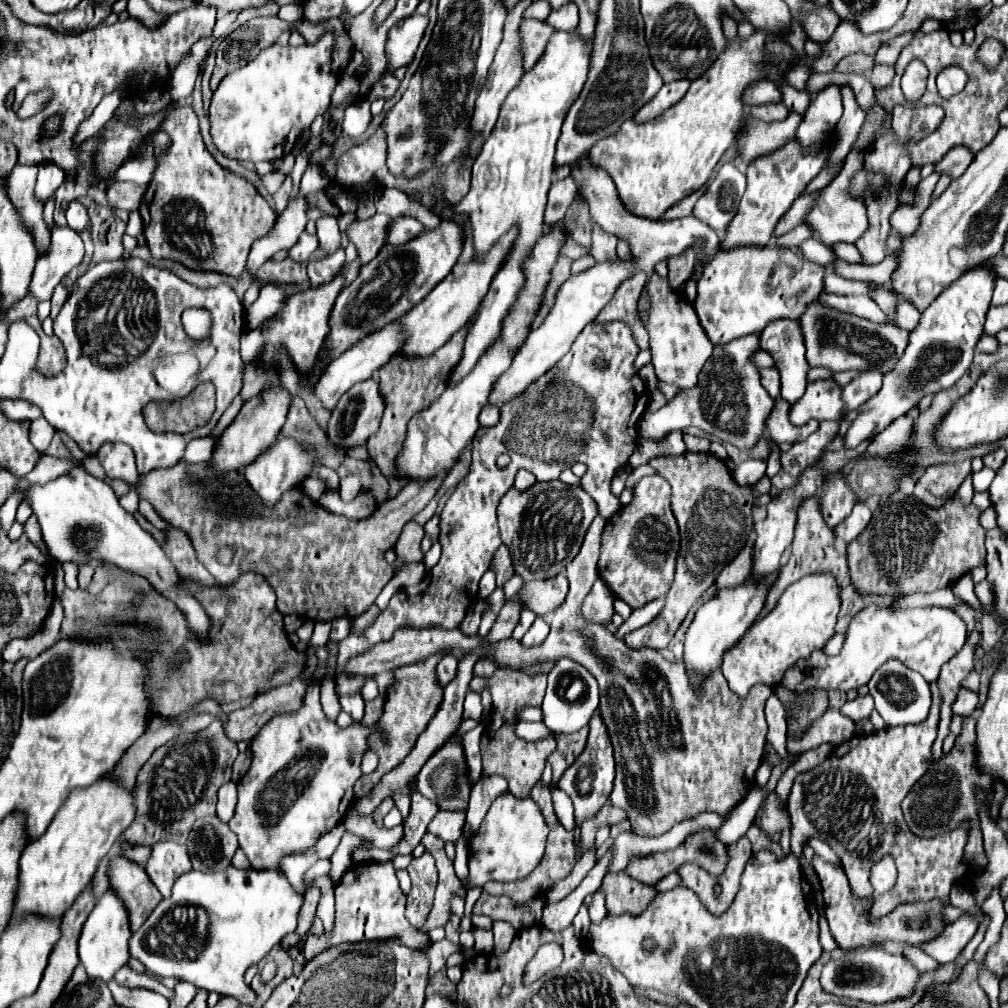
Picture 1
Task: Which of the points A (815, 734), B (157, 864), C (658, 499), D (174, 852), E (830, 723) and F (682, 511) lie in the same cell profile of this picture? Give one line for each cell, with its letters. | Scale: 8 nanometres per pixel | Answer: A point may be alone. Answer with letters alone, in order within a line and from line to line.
A E
B D
C
F

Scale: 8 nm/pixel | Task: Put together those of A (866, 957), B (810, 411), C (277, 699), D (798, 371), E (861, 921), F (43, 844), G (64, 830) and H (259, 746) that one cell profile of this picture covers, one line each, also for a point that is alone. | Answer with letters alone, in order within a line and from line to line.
A
B
C
D
E
F G
H

